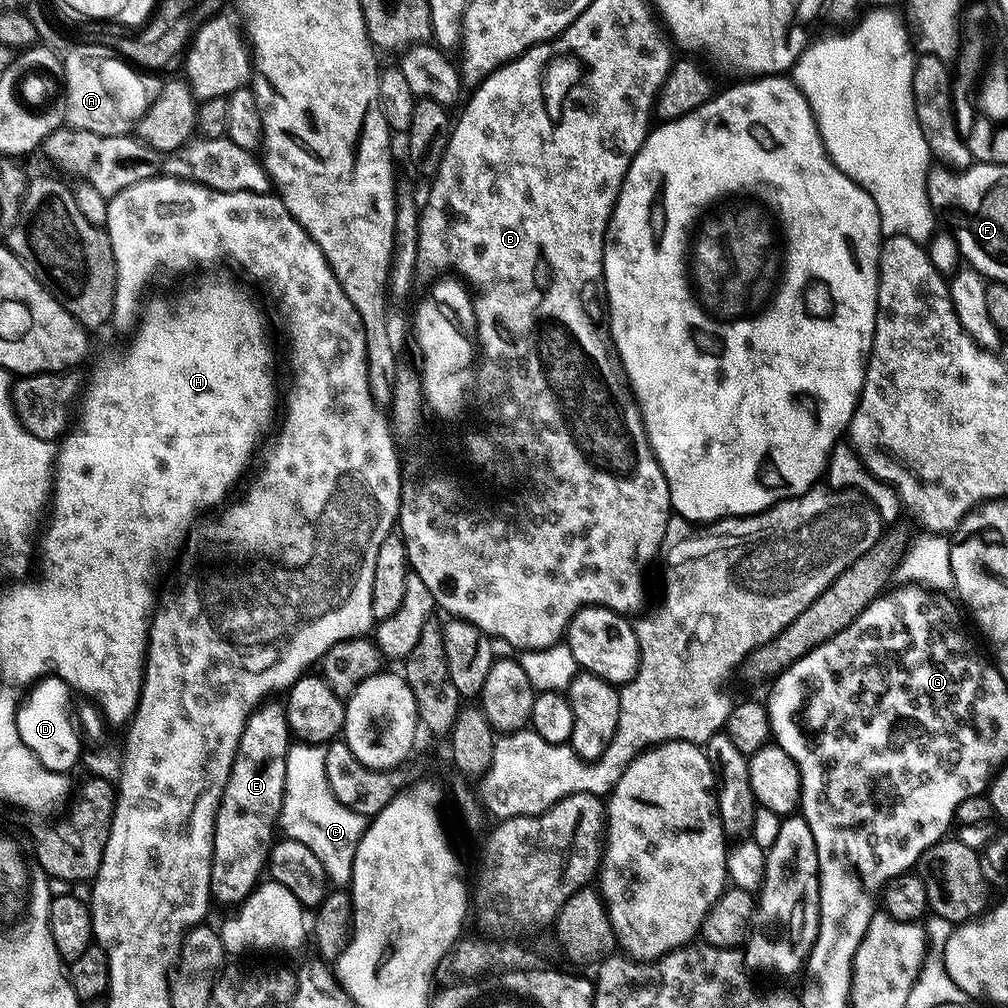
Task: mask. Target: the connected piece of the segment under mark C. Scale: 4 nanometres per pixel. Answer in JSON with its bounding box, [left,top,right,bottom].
[278,742,366,885]

